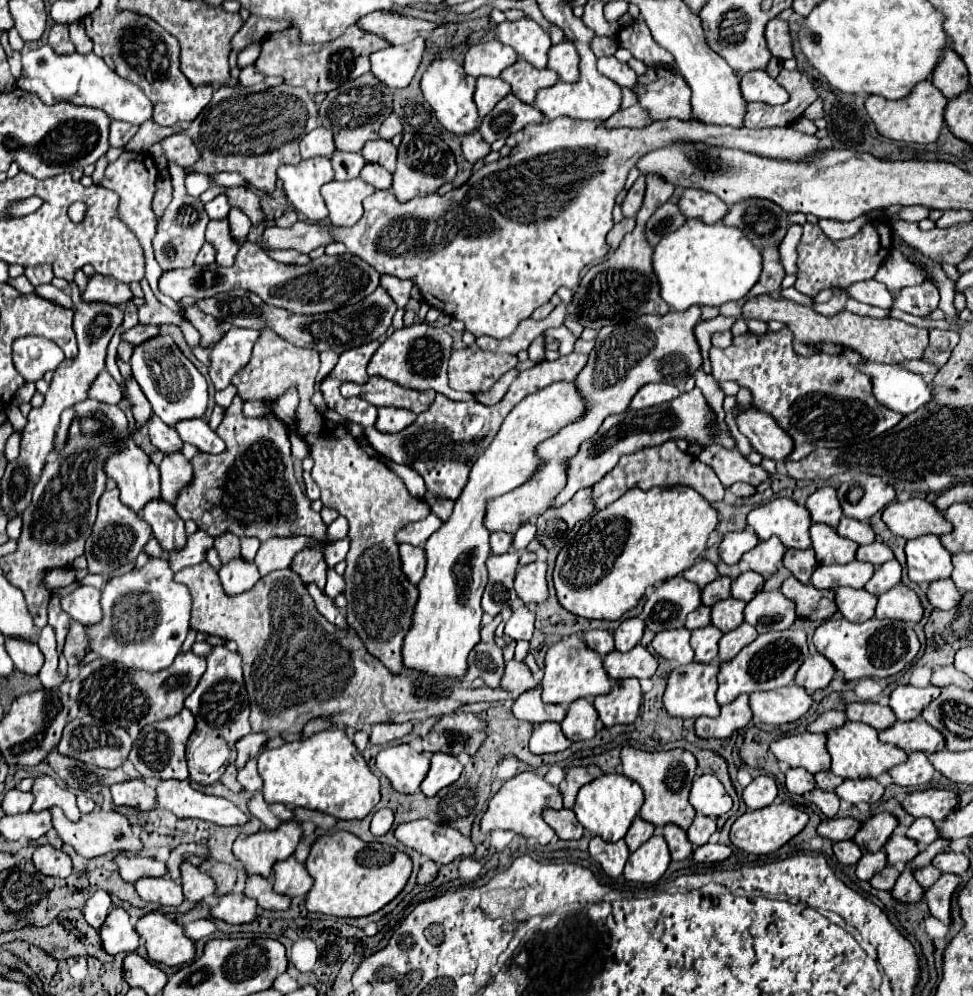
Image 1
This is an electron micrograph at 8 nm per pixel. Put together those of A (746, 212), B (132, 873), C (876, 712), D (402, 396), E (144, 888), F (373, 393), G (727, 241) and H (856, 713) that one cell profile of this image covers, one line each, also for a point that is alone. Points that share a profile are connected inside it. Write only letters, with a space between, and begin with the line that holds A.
A
B
C H
D F
E
G

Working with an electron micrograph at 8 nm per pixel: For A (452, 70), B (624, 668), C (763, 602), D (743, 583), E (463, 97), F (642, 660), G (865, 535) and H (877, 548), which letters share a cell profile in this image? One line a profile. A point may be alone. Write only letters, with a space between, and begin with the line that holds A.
A E
B F
C
D
G
H

